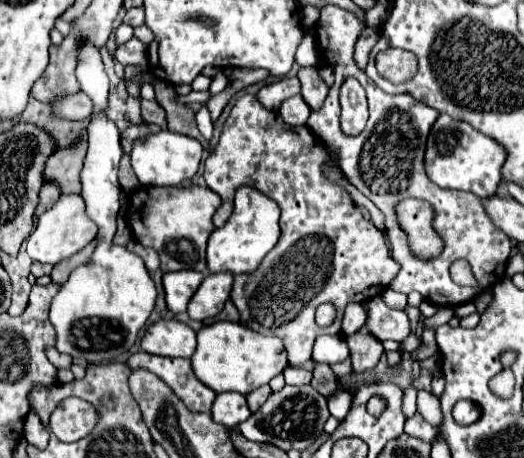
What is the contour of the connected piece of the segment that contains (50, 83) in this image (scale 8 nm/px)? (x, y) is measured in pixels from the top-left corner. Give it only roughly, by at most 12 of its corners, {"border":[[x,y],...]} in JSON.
{"border":[[75,33],[51,45],[49,65],[31,97],[49,103],[79,91]]}

